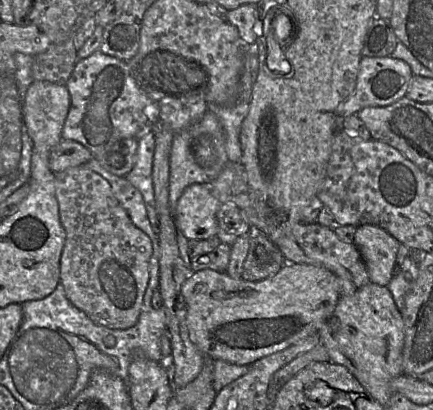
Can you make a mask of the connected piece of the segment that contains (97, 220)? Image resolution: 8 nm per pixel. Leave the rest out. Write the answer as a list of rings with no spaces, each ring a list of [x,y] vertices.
[[[84,165],[55,173],[55,195],[60,221],[66,231],[60,259],[60,282],[66,297],[98,325],[118,330],[133,327],[141,313],[149,282],[149,261],[153,252],[150,238],[133,224],[126,210],[115,198],[110,184]]]

